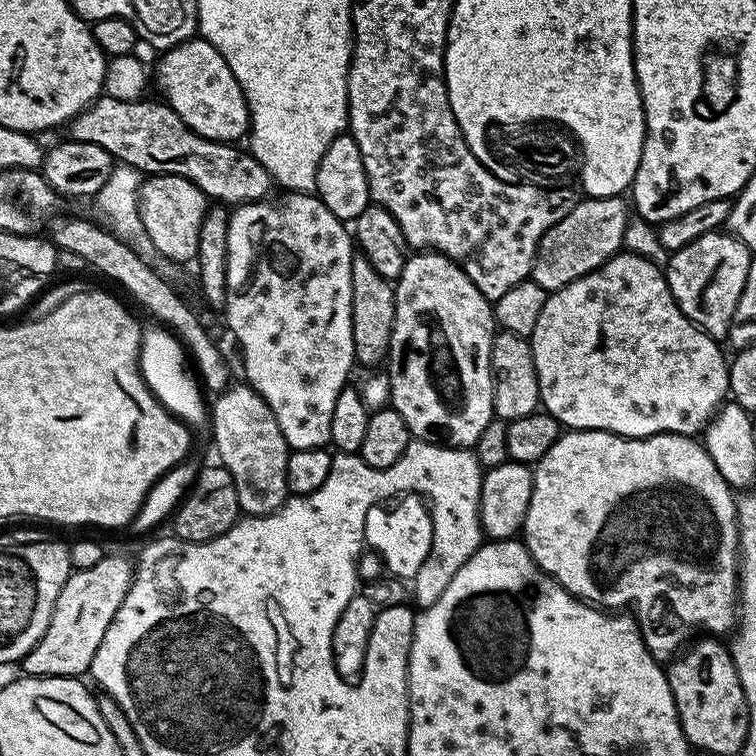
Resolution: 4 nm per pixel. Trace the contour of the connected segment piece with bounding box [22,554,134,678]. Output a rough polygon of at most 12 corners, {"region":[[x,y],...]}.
{"region":[[105,554],[62,586],[23,675],[83,677],[130,590]]}

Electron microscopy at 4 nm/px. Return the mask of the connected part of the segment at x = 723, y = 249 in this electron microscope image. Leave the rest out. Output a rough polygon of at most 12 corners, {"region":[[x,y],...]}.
{"region":[[724,230],[671,253],[682,314],[727,337],[754,253]]}

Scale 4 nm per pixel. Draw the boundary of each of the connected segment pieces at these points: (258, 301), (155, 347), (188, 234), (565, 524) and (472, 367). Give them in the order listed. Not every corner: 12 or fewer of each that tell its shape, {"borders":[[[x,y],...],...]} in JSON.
{"borders":[[[311,192],[231,209],[228,328],[289,449],[330,441],[354,240]],[[141,331],[140,372],[168,411],[205,431],[210,412],[183,343]],[[149,175],[140,186],[148,244],[195,261],[210,201],[194,182]],[[568,430],[522,542],[650,654],[733,631],[738,500],[699,439]],[[453,260],[394,287],[391,407],[471,449],[494,419],[493,305]]]}

